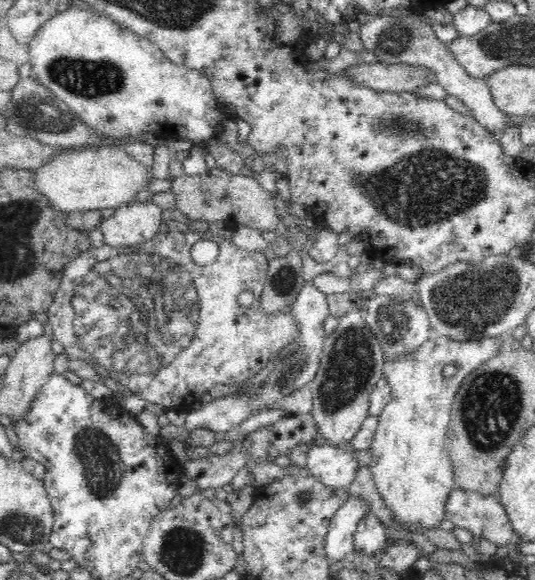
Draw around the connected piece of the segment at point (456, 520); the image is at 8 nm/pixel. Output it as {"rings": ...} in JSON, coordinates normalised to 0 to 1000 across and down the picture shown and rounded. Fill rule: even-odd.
{"rings":[[[850,840],[834,876],[836,897],[849,909],[869,910],[929,941],[959,940],[970,929],[933,855],[897,853]]]}

